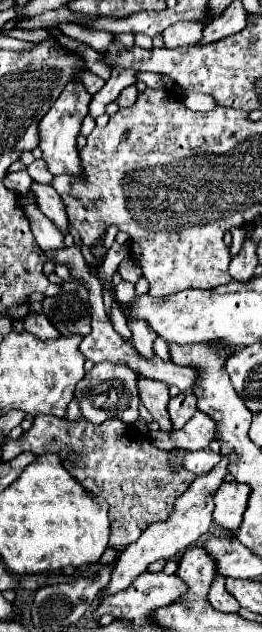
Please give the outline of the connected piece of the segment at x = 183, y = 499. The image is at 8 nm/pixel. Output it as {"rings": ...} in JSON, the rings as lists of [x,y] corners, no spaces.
{"rings":[[[223,456],[221,462],[207,474],[207,476],[197,476],[193,480],[193,484],[187,488],[185,494],[181,494],[177,500],[175,500],[175,508],[173,508],[173,514],[169,514],[169,518],[165,522],[153,522],[139,538],[137,542],[129,544],[121,556],[117,558],[115,562],[115,568],[113,568],[113,574],[111,574],[111,582],[103,588],[101,596],[111,596],[115,592],[121,592],[125,588],[129,588],[133,584],[133,580],[143,574],[147,570],[147,566],[159,558],[173,558],[177,552],[185,550],[187,546],[195,544],[203,534],[209,532],[211,528],[211,514],[213,514],[213,494],[217,492],[217,488],[221,486],[225,474],[229,472],[227,470],[227,464],[229,460]]]}

